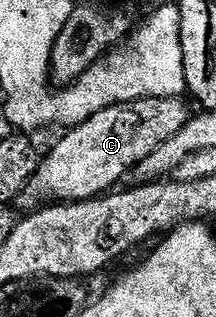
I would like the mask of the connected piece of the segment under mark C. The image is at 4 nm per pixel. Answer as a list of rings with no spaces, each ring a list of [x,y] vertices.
[[[179,97],[171,99],[138,99],[132,103],[118,103],[112,107],[101,109],[101,113],[93,113],[93,117],[86,119],[84,123],[78,123],[76,127],[64,130],[63,135],[51,147],[48,155],[44,154],[39,161],[39,168],[33,173],[33,177],[23,188],[18,197],[18,206],[26,209],[39,209],[44,205],[62,205],[64,203],[79,203],[82,199],[97,199],[100,195],[110,192],[118,179],[130,176],[134,167],[153,149],[165,145],[169,137],[173,137],[187,124],[189,112]]]

